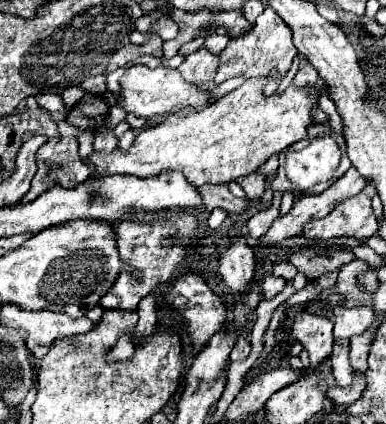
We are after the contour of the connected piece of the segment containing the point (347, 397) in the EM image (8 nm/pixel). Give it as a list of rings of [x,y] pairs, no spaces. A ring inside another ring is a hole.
[[[353,372],[353,382],[347,388],[341,388],[337,382],[333,382],[331,390],[327,390],[327,398],[333,404],[345,404],[345,406],[349,406],[349,404],[353,404],[361,396],[363,388],[365,388],[365,380],[357,372]]]

